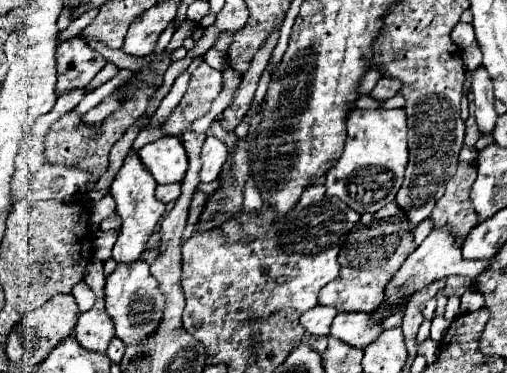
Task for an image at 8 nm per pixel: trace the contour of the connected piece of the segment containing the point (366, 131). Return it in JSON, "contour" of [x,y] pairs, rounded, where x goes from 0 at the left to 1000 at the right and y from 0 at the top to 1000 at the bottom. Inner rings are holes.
{"contour":[[[694,292],[690,314],[682,319],[682,389],[679,389],[679,410],[667,426],[667,437],[647,458],[643,469],[643,523],[659,523],[667,534],[675,534],[686,555],[694,555],[698,566],[706,566],[706,544],[694,544],[694,464],[702,464],[706,453],[718,448],[750,448],[761,458],[777,464],[777,507],[785,507],[797,480],[797,453],[805,437],[805,394],[801,394],[801,303],[797,292],[742,292],[742,298],[710,298],[710,292]]]}

